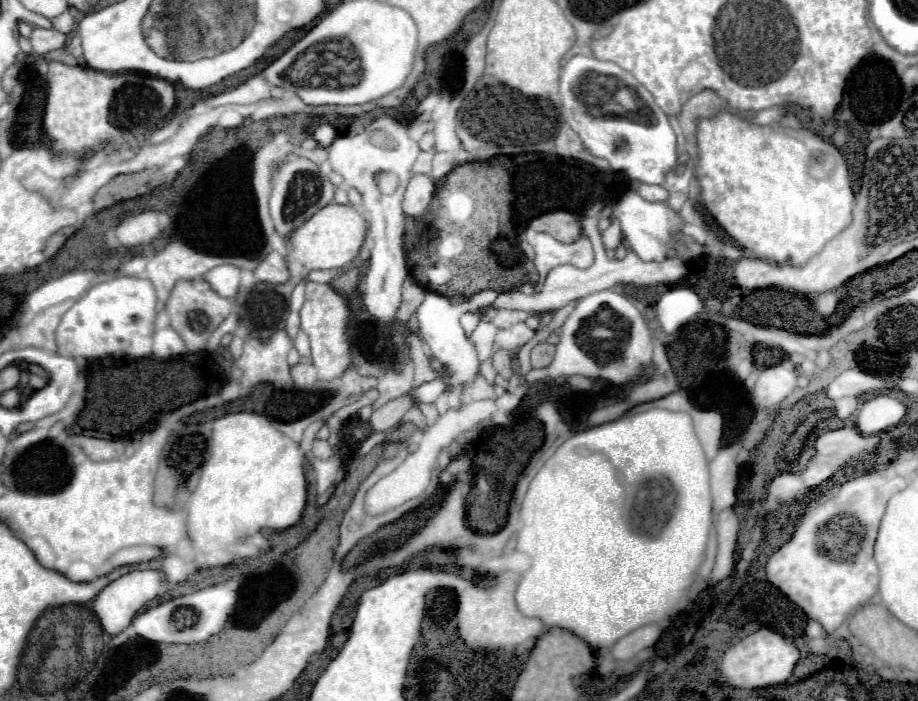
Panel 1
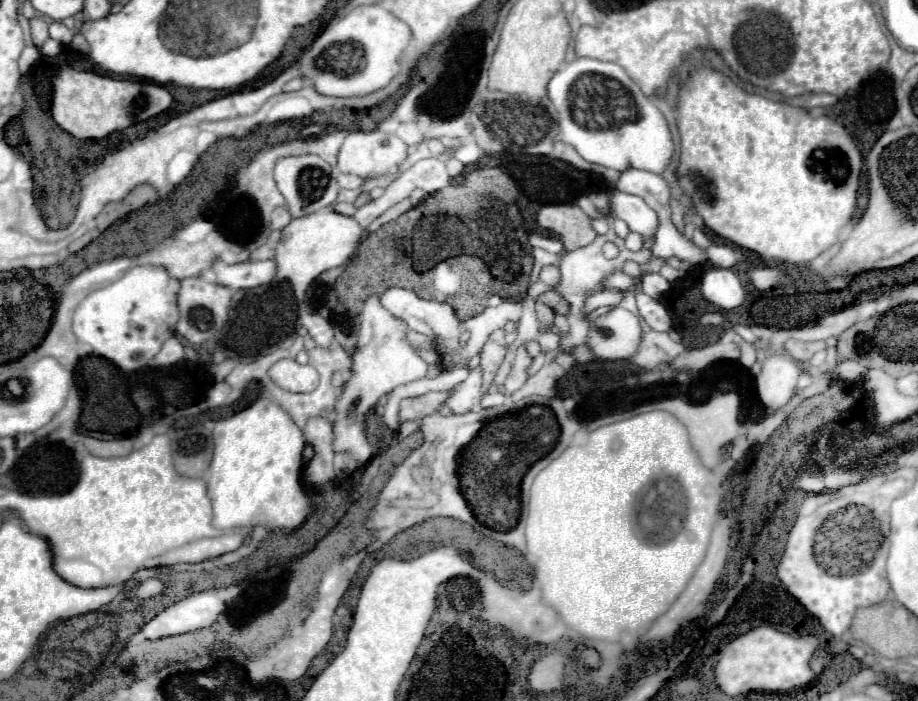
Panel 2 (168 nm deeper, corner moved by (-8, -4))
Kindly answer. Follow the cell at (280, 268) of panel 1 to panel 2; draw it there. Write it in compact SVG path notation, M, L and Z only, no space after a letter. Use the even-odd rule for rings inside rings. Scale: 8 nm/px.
M214 260L212 272L216 274L216 282L230 288L230 290L240 290L240 288L256 288L262 284L268 284L272 280L272 274L276 272L274 260L264 260L264 262L240 262L240 264L226 264L222 260Z

